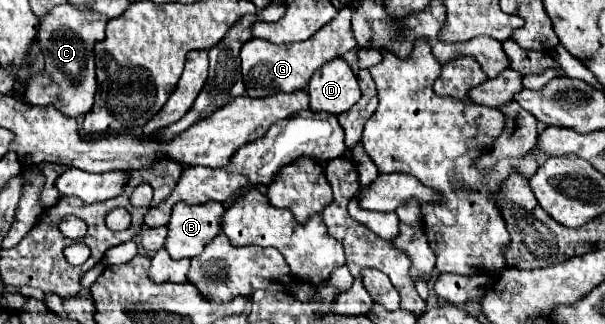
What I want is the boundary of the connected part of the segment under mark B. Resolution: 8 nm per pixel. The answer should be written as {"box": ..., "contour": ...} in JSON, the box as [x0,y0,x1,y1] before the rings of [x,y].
{"box":[164,201,224,259],"contour":[[[208,201],[204,205],[176,205],[168,223],[168,243],[164,249],[172,259],[196,257],[204,247],[222,231],[220,219],[224,215],[224,205]]]}

